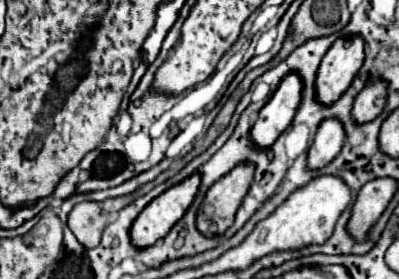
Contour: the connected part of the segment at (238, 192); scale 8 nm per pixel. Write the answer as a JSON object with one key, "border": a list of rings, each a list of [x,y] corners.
{"border":[[[239,165],[227,175],[223,175],[215,185],[209,187],[205,201],[207,205],[215,207],[215,215],[211,221],[205,221],[201,215],[197,217],[197,229],[203,233],[211,225],[225,227],[225,231],[233,225],[237,207],[241,205],[243,197],[249,191],[249,185],[253,181],[253,165]]]}

